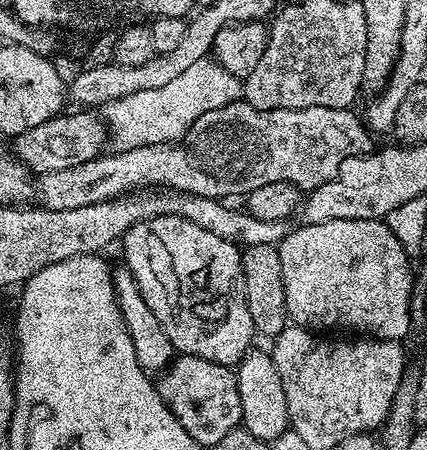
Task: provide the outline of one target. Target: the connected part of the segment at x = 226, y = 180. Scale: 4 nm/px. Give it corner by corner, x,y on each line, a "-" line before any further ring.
240,100
233,104
225,104
225,108
213,108
213,112
205,112
205,116
198,118
198,120
187,129
186,134
177,142
166,142
165,144
145,145
141,148
119,150
111,155
109,155
110,153
102,154
74,168
65,168
61,169
60,172
51,172
42,175
37,182
37,198
44,209
65,211
112,201
114,198
118,198
121,195
136,191
133,189
137,186
147,186
143,188
170,188
172,191
183,194
196,194
197,196
217,198
220,200
231,200
234,194
245,196
249,192
253,192
253,188
262,188
264,184
277,184
278,182
293,184
300,192
310,192
317,189
321,184
336,181
336,179
340,177
339,169
346,164
347,158
359,158
362,154
367,154
374,148
374,140
376,141
376,139
373,137
372,131
367,129
366,121
364,121
360,115
358,118
358,116
354,114
355,112
356,111
351,108
342,110
341,108
321,108
320,106
314,106
313,108
293,108
292,110
262,110
261,108
253,108
253,104
249,104
246,100

